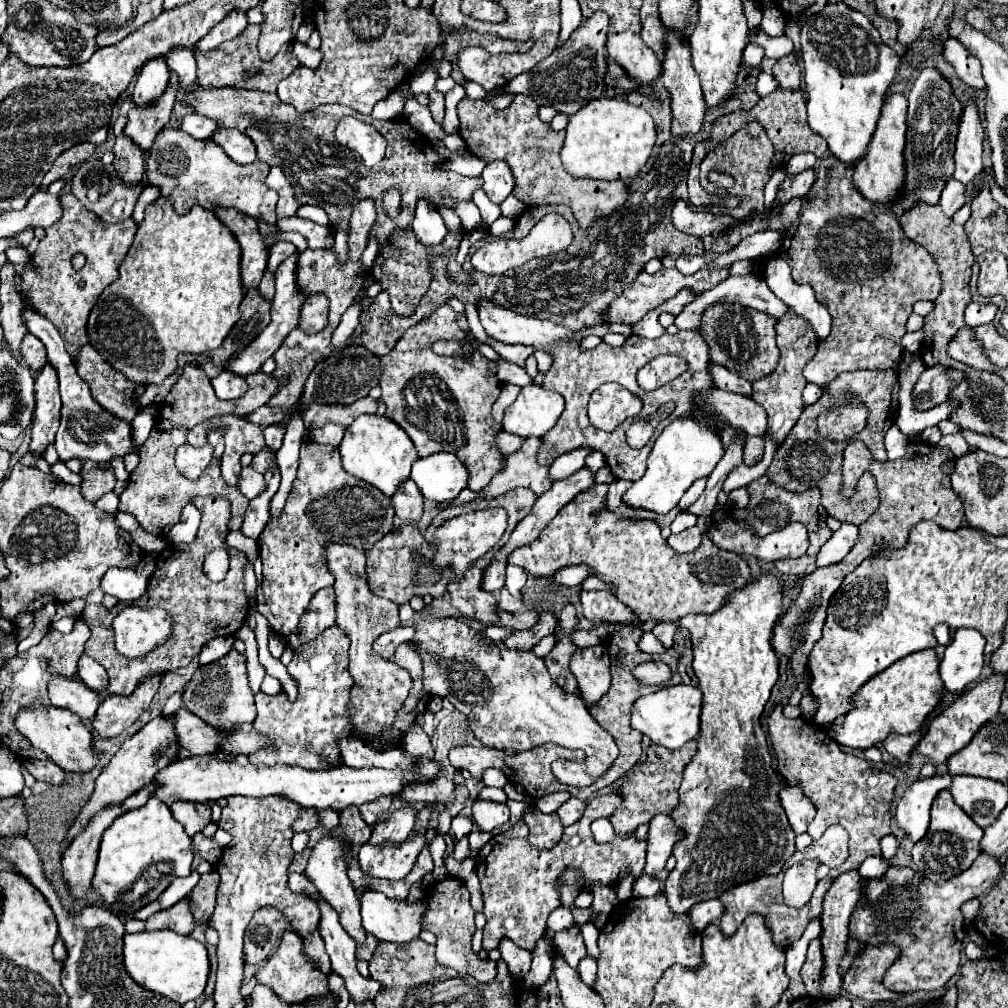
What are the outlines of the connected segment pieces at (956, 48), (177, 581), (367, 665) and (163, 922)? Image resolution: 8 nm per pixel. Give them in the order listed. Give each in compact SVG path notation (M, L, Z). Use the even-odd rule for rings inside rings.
M948 39L942 43L942 53L954 65L958 77L964 83L968 83L970 87L976 87L976 89L984 89L982 66L979 61L972 59L970 51L966 51L966 47L962 47L962 43L958 43L956 39Z
M196 497L192 503L198 507L202 513L202 521L198 527L198 533L192 543L168 543L166 549L158 555L158 567L154 571L154 579L150 583L150 599L144 595L136 603L140 603L140 609L150 609L150 607L160 607L172 617L172 633L168 641L162 647L156 647L148 655L140 659L128 659L120 655L114 647L114 633L112 633L112 619L120 611L120 605L114 609L104 609L102 605L86 605L82 611L80 619L90 627L92 635L86 641L84 653L96 659L110 677L110 685L104 691L104 695L130 695L134 687L144 679L146 675L152 673L166 673L178 667L184 667L192 661L194 655L200 653L200 649L214 637L232 637L246 619L248 613L248 599L244 595L244 561L246 555L238 549L232 549L226 545L226 535L228 535L228 523L230 523L230 503L220 497ZM212 549L226 549L230 555L230 569L226 573L226 579L220 583L214 583L206 577L204 573L204 559L208 551Z
M326 543L324 551L330 573L336 579L334 581L336 625L342 627L342 631L346 631L346 637L350 639L350 675L354 679L354 687L350 689L352 697L348 703L348 717L352 723L352 733L364 739L376 739L376 737L382 739L384 733L390 731L396 719L396 711L402 707L412 687L412 679L406 669L398 667L396 663L384 661L372 649L372 643L374 639L378 639L378 635L402 625L398 617L398 605L370 593L366 585L366 571L364 571L366 557L362 549L350 547L346 543Z
M182 899L180 903L176 903L174 907L166 909L166 911L158 911L154 913L148 921L146 921L146 931L156 931L156 929L172 929L178 935L188 935L192 929L196 927L192 913L188 909L188 899Z

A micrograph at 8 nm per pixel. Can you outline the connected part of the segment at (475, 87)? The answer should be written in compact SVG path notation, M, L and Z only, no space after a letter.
M466 81L466 85L464 85L464 89L466 89L466 95L470 97L470 99L484 99L486 95L490 95L490 93L502 93L502 89L494 89L494 91L484 91L478 83L474 83L474 81Z

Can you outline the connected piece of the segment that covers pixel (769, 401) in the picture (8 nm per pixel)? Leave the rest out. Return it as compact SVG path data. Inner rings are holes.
M792 309L780 321L776 321L776 333L778 333L778 349L780 349L778 367L774 369L774 373L766 375L766 379L758 379L752 383L752 387L754 387L752 399L758 401L768 413L766 437L772 439L776 445L780 445L786 439L786 435L790 433L790 429L796 425L796 421L804 409L802 389L806 385L806 379L802 375L802 369L804 369L806 361L810 361L814 357L818 337L810 329L808 321L798 317Z

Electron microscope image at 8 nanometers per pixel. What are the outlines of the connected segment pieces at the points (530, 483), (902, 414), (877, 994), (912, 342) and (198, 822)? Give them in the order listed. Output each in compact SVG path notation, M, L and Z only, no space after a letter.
M534 437L524 439L518 453L504 457L502 471L494 475L494 479L488 483L488 487L484 487L484 491L474 493L466 489L458 495L458 499L440 503L438 511L444 511L446 507L458 507L458 505L464 505L476 499L494 499L516 487L526 487L526 489L532 489L536 495L542 495L544 491L552 487L552 481L548 477L548 467L540 467L536 463L538 445L540 445L540 439L534 439Z
M914 359L912 365L898 373L900 379L900 391L898 391L898 401L900 401L900 409L898 409L898 417L896 417L896 425L900 427L900 431L906 437L912 435L920 435L928 425L938 425L942 421L942 411L944 411L944 419L950 419L950 415L954 411L958 411L958 399L948 399L946 403L932 407L928 411L916 411L914 403L912 403L912 389L914 383L918 381L918 375L926 369L926 365L922 363L922 359Z
M880 945L870 949L864 947L844 973L842 988L852 996L872 1003L898 999L898 993L882 987L882 977L896 957L898 949L894 945Z
M916 331L916 333L906 333L902 337L902 349L904 351L920 351L922 347L922 331Z
M178 801L170 805L170 811L178 823L182 823L188 837L194 837L200 833L210 821L210 809L202 803L190 803L190 801Z

